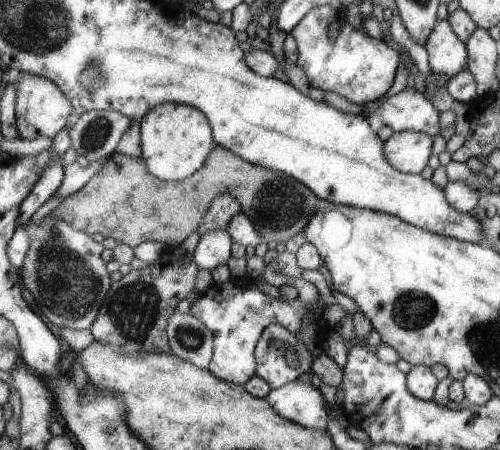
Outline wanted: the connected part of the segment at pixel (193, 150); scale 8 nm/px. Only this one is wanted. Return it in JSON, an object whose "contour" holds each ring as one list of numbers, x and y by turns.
{"contour":[[170,102,158,104,139,122,141,134,141,158,152,175,163,181,180,181,201,169,210,153,219,145,214,141,213,127,202,110,188,104]]}

